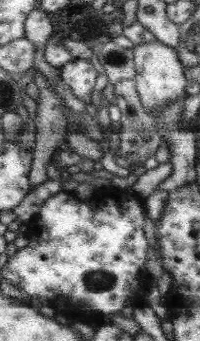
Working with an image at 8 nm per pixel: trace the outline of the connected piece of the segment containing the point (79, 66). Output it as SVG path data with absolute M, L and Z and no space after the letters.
M73 58L61 67L60 75L78 99L91 105L98 73L89 60Z

